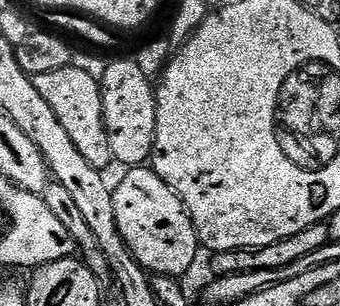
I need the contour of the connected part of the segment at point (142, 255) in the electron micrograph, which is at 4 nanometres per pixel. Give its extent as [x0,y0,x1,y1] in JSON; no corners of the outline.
[113,167,199,278]

